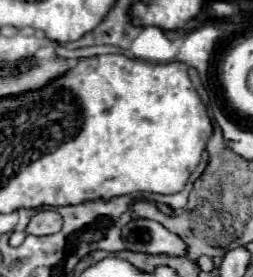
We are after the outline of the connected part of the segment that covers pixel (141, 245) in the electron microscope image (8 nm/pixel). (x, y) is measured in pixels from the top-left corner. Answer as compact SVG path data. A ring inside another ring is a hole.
M132 220L122 228L122 240L132 252L186 256L184 240L154 220Z

